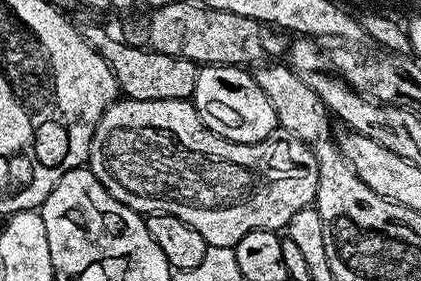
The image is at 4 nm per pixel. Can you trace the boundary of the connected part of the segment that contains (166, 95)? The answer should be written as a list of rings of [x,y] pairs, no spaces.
[[[91,24],[82,29],[83,37],[105,58],[119,83],[119,91],[128,100],[157,102],[158,100],[185,100],[194,97],[195,83],[199,68],[185,58],[152,52],[146,46],[128,44],[118,35],[110,36],[99,24]]]

